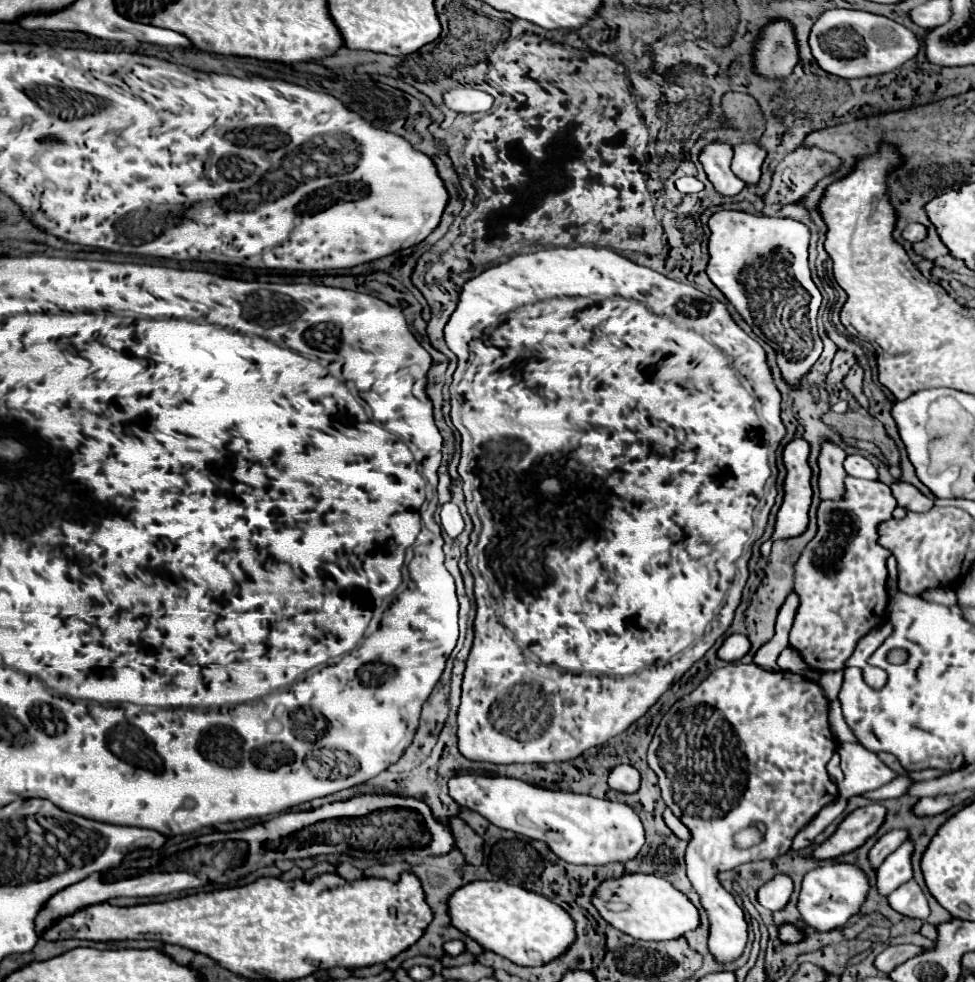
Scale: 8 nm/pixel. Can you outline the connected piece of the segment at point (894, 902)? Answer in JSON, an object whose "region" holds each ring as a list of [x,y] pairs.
{"region":[[[909,880],[901,884],[897,890],[889,894],[889,904],[893,910],[897,910],[903,916],[909,918],[921,918],[925,920],[929,916],[929,904],[915,880]]]}

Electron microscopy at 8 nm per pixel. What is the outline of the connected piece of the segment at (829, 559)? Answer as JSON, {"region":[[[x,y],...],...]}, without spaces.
{"region":[[[847,476],[845,480],[847,494],[843,502],[821,502],[817,510],[817,536],[807,544],[801,558],[795,564],[795,594],[801,598],[797,618],[793,622],[789,644],[795,648],[803,660],[817,672],[835,672],[843,670],[847,658],[853,654],[859,638],[869,630],[881,624],[883,614],[887,614],[887,568],[885,560],[889,550],[877,544],[877,524],[891,518],[891,512],[897,506],[891,488],[879,480],[861,480]]]}

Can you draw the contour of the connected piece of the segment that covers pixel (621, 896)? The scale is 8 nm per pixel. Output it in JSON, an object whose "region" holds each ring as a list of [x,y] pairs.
{"region":[[[623,874],[619,880],[603,882],[603,886],[599,886],[599,890],[593,894],[593,906],[611,926],[639,940],[673,940],[699,926],[699,910],[693,906],[693,902],[683,892],[673,888],[671,882],[651,874]]]}

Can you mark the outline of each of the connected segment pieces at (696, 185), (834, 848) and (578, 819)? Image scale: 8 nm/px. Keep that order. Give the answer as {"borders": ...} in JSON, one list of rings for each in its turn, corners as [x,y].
{"borders":[[[[683,176],[676,180],[676,188],[682,193],[698,193],[703,190],[704,185],[693,176]]],[[[879,802],[851,812],[837,828],[837,832],[819,848],[815,848],[815,858],[837,858],[859,848],[869,836],[873,836],[885,820],[887,808]]],[[[477,774],[451,778],[449,794],[459,806],[475,810],[499,828],[545,842],[555,852],[555,856],[569,864],[625,864],[627,860],[635,858],[645,844],[645,830],[639,822],[639,816],[631,810],[631,806],[621,802],[601,800],[575,792],[545,790],[517,778]]]]}

